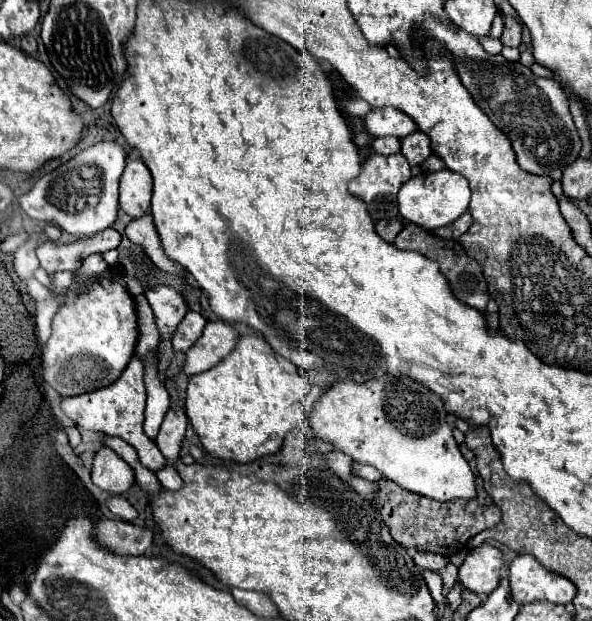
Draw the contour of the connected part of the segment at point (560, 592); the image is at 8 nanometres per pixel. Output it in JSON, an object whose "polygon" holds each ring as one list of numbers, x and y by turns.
{"polygon":[[526,553,510,563,510,593,520,605,536,599,566,605,574,599,576,585,570,579,552,573]]}

